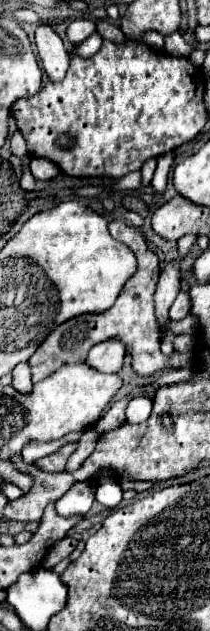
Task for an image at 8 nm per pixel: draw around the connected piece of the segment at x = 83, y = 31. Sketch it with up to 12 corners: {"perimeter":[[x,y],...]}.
{"perimeter":[[74,19],[68,23],[66,39],[82,43],[96,31],[94,21]]}

